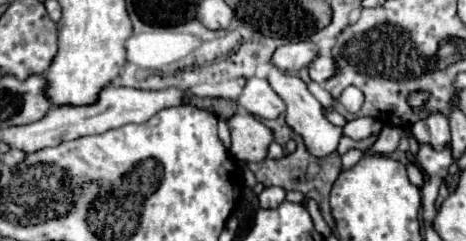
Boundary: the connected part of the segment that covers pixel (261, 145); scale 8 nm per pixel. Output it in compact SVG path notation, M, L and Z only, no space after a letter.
M243 111L243 115L233 115L227 121L231 129L231 155L241 161L263 161L267 157L269 145L275 141L273 131L259 121L255 115Z

